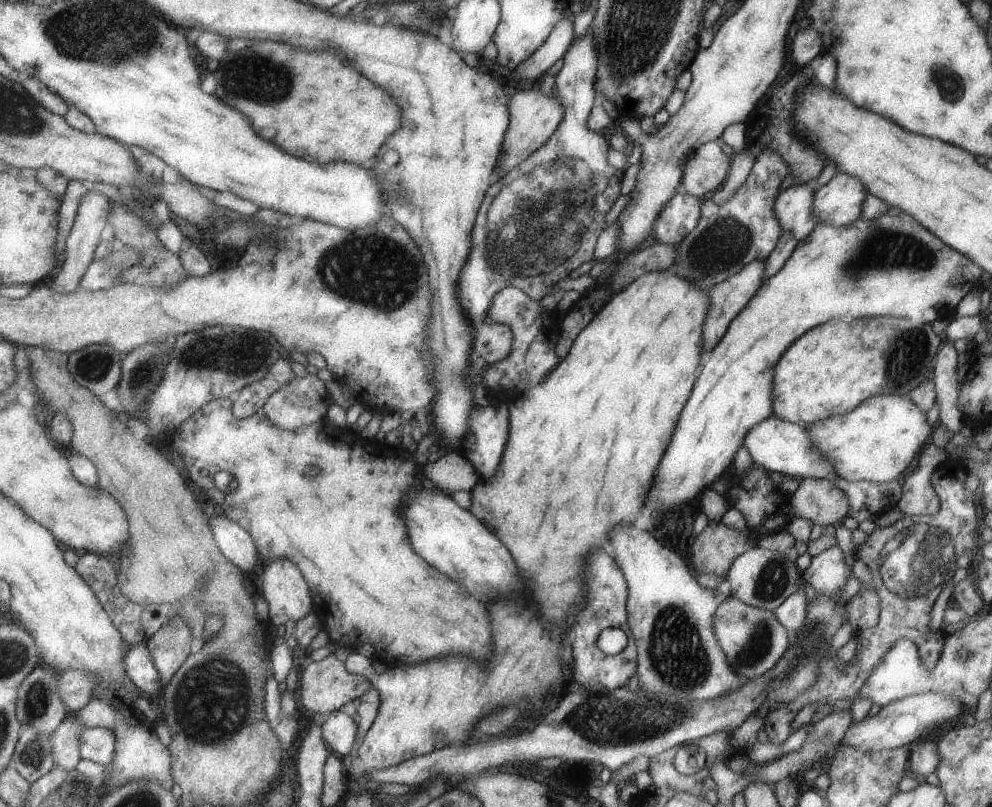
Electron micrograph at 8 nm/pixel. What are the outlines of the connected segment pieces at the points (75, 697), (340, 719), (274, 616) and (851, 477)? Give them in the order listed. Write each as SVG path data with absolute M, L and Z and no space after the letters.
M66 670L60 681L60 695L72 711L85 708L94 696L94 690L100 685L97 674L88 670Z
M345 710L333 711L324 724L324 737L332 752L340 756L351 754L357 732L358 721Z
M277 559L259 572L263 580L262 592L269 606L269 621L276 626L285 624L287 620L299 622L314 612L314 600L310 582L301 569L291 560Z
M875 395L863 399L848 413L834 414L829 418L803 426L812 449L828 461L835 476L847 482L871 481L882 483L896 479L901 472L913 467L920 448L931 438L933 431L933 427L925 422L925 413L922 413L909 398L896 397L895 395Z

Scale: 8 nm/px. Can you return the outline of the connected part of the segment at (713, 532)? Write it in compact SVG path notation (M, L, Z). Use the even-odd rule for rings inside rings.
M709 520L700 534L695 536L691 547L691 566L697 574L725 577L731 563L758 538L745 527L736 531L717 520Z

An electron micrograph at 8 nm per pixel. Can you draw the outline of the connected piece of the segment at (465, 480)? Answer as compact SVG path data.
M460 451L433 458L431 462L425 463L423 470L435 487L451 496L457 491L470 492L479 478L475 467Z

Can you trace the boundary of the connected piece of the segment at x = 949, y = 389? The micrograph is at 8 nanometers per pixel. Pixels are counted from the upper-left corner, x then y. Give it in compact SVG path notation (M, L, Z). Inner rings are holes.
M944 341L933 358L931 380L934 382L934 399L937 404L937 423L946 426L952 434L963 424L963 414L959 412L958 398L960 381L957 380L957 354L952 341Z

